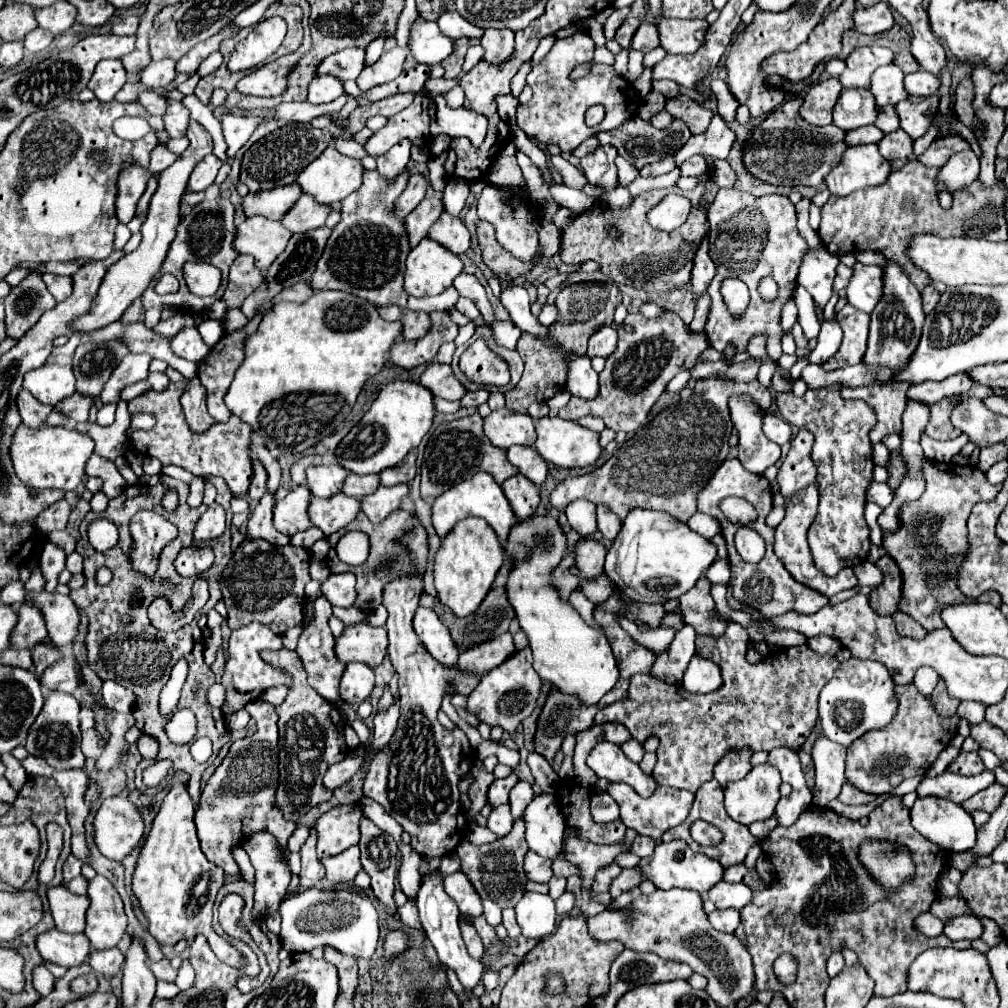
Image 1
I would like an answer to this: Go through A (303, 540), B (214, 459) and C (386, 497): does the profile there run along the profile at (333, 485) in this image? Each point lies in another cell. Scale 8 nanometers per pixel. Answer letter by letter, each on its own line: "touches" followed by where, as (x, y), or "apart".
A: apart
B: apart
C: apart

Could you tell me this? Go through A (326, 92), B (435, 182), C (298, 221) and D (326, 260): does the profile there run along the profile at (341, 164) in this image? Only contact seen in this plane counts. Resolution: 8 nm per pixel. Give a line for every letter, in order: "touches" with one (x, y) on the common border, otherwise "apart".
A: apart
B: apart
C: touches (318, 201)
D: touches (354, 191)

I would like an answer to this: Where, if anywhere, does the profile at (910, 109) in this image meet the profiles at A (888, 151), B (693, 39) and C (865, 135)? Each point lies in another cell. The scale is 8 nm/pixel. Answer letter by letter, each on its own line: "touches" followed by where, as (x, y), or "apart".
A: touches (907, 133)
B: apart
C: apart

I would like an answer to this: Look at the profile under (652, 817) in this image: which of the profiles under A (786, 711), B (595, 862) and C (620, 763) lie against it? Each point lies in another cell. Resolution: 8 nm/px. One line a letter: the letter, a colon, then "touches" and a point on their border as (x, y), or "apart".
A: touches (677, 788)
B: touches (633, 829)
C: touches (634, 789)

